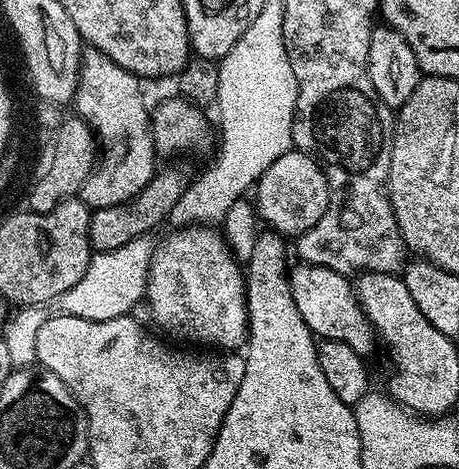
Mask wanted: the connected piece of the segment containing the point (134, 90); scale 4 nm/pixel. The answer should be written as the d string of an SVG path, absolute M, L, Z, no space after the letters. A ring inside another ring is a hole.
M85 47L80 58L80 81L74 97L75 115L85 120L98 137L98 163L78 193L95 210L132 200L158 171L156 143L152 141L150 108L144 105L141 77L122 70L97 48Z

